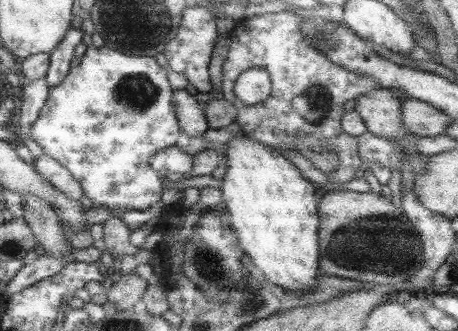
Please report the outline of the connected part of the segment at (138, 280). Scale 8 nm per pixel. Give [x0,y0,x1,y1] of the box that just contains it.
[107,274,147,311]

